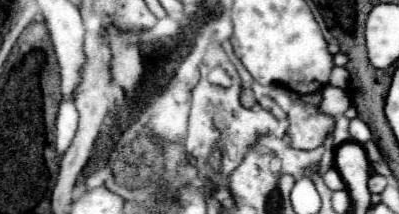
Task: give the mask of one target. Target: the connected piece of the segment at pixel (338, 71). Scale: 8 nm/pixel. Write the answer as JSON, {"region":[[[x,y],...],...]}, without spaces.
{"region":[[[334,66],[332,74],[330,74],[330,84],[338,86],[338,88],[348,88],[348,72],[344,68]]]}

